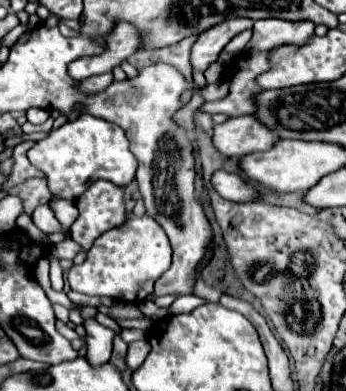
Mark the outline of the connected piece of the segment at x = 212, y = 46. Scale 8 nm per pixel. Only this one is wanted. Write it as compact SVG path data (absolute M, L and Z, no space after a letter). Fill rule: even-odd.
M228 19L228 23L220 23L220 27L210 27L204 31L192 47L192 67L206 71L206 67L218 59L228 41L238 33L252 29L252 25L252 19Z

